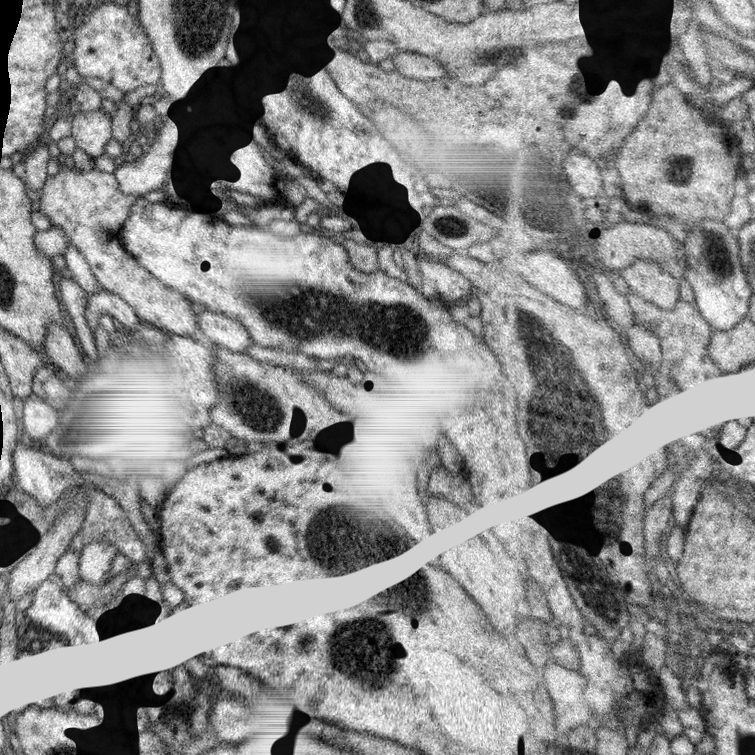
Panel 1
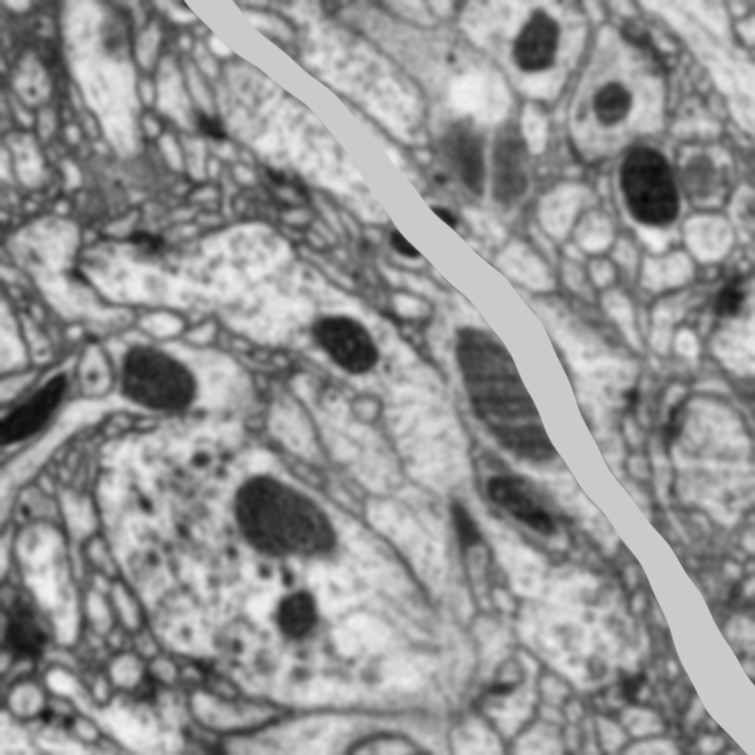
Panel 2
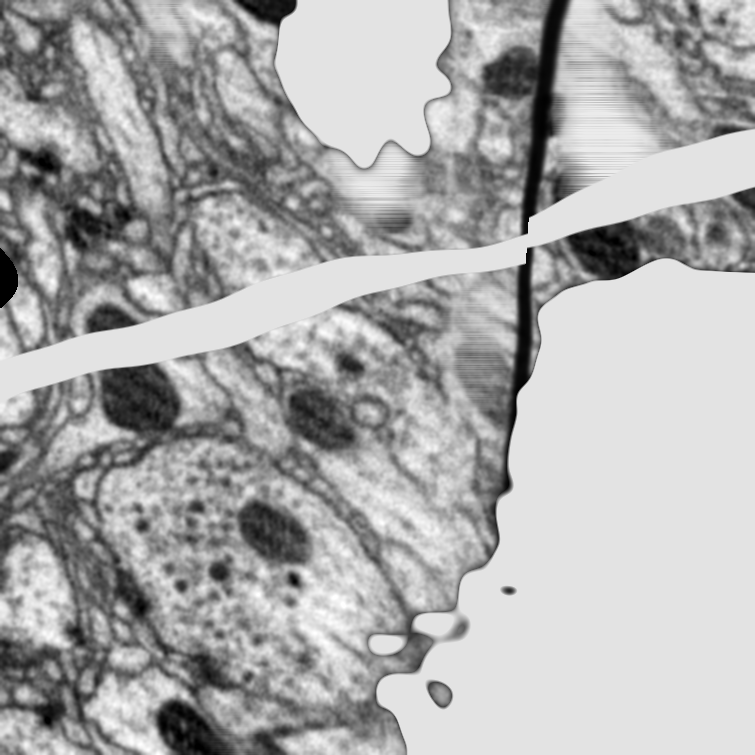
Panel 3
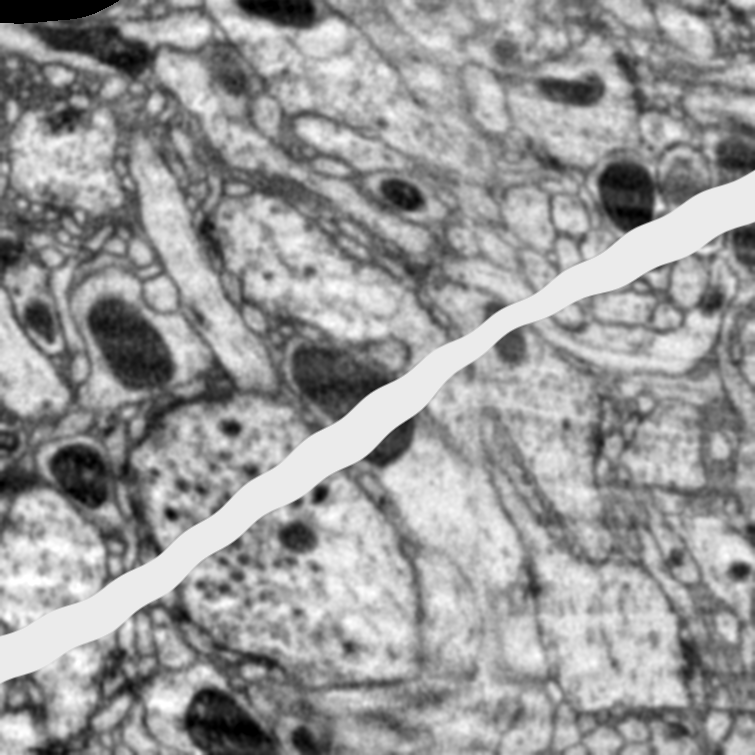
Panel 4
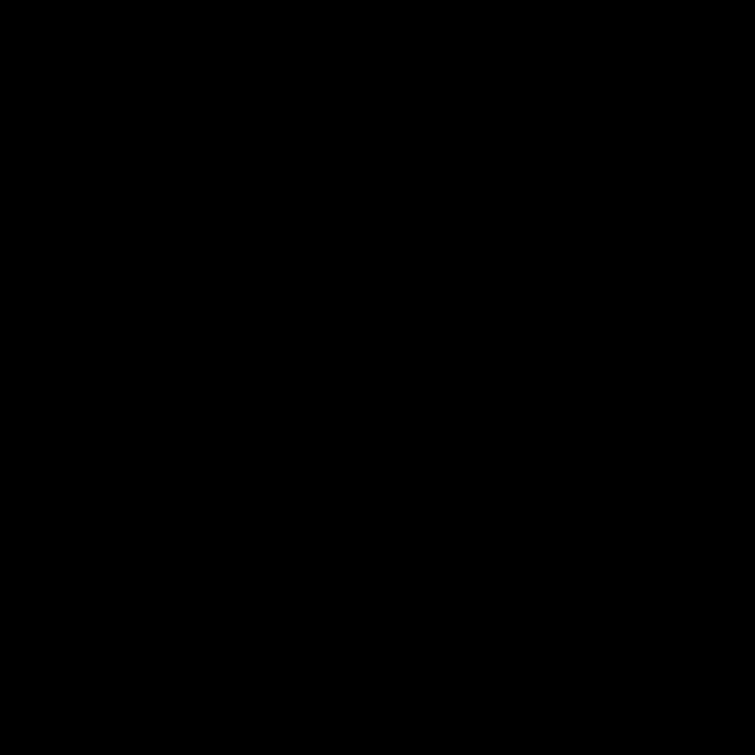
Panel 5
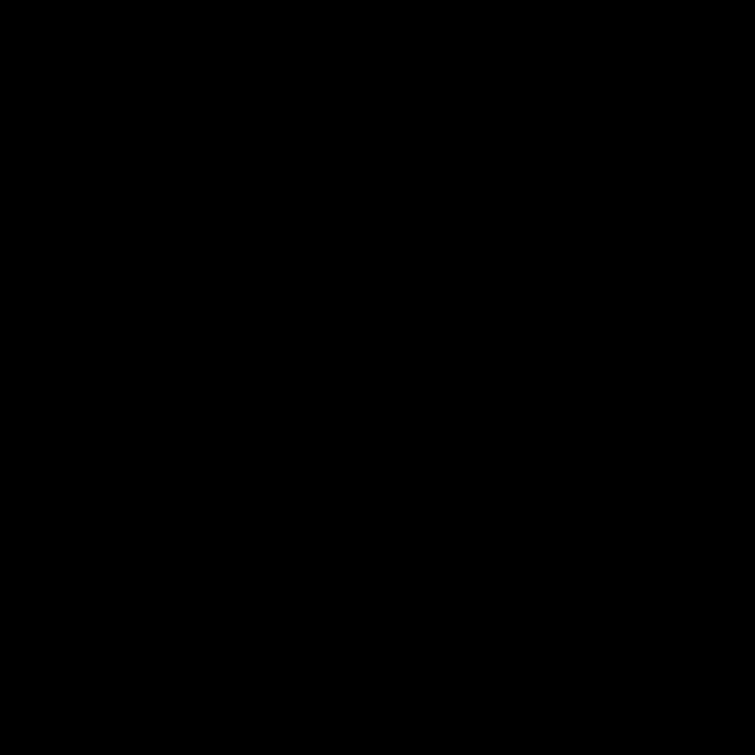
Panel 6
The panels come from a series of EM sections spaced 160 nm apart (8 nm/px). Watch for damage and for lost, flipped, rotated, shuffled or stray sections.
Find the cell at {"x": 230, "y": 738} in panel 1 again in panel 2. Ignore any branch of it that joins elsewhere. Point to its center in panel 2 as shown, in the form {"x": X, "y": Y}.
{"x": 211, "y": 713}

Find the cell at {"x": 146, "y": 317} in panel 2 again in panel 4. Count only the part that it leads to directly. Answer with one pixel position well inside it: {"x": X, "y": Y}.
{"x": 159, "y": 292}

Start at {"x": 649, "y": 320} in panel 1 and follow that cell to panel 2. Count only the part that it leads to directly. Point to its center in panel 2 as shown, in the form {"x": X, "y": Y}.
{"x": 628, "y": 259}

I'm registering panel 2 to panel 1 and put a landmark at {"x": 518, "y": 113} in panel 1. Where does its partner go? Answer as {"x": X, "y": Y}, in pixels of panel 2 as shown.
{"x": 486, "y": 64}

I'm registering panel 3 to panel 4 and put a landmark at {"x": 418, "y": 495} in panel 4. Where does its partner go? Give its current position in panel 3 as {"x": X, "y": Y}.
{"x": 387, "y": 513}

